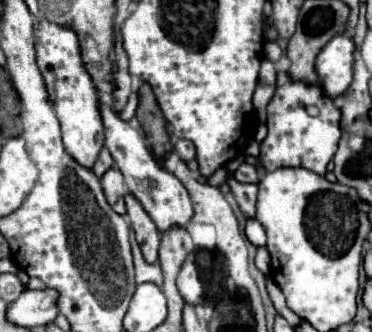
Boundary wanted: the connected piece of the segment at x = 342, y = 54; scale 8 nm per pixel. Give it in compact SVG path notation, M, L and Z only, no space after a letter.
M338 34L318 54L318 74L326 96L336 98L348 90L354 70L354 52L354 40L348 34Z

